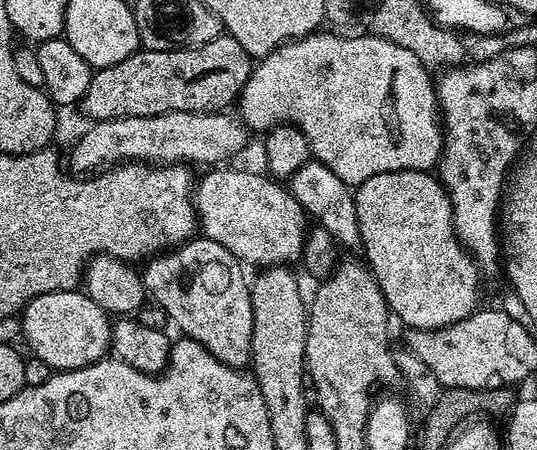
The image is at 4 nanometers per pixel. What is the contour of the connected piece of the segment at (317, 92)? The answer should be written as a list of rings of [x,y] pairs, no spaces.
[[[314,32],[305,38],[299,38],[293,42],[285,42],[275,52],[271,52],[265,58],[260,59],[252,67],[249,79],[241,90],[239,105],[241,111],[239,117],[250,131],[268,132],[275,126],[291,125],[297,127],[307,136],[310,155],[316,161],[327,164],[339,180],[343,180],[350,188],[355,188],[363,184],[363,180],[371,180],[371,176],[379,176],[379,172],[399,172],[400,170],[424,170],[432,171],[437,163],[441,161],[441,152],[443,149],[443,124],[439,119],[439,107],[437,104],[437,93],[435,91],[435,82],[430,71],[425,68],[418,57],[407,49],[401,48],[398,44],[393,44],[390,40],[378,37],[372,32],[366,32],[362,38],[340,38],[340,33],[321,34]]]

